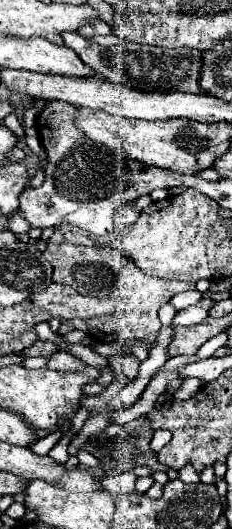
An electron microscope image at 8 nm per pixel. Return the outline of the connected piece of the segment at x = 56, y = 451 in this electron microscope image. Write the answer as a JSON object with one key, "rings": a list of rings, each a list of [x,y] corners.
{"rings":[[[65,432],[63,438],[51,448],[49,456],[51,456],[57,464],[65,464],[65,462],[67,462],[67,458],[69,458],[69,454],[67,454],[67,446],[69,446],[71,438],[73,438],[73,434],[71,434],[71,432]]]}

